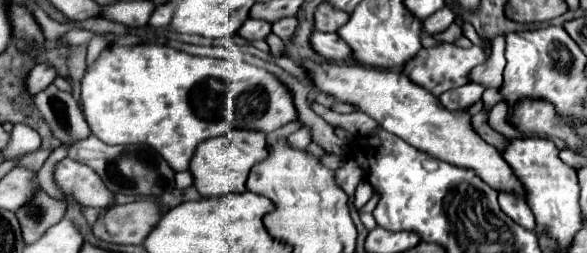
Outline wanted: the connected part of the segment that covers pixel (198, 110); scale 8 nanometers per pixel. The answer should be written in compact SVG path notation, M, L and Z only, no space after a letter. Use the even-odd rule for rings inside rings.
M136 44L136 46L108 46L100 58L86 70L84 78L82 78L82 106L84 106L84 116L86 116L86 122L90 124L92 128L92 134L98 136L102 142L106 144L144 144L144 146L150 146L154 148L158 154L162 154L162 158L166 158L166 162L176 170L188 170L188 164L198 148L198 144L202 144L204 140L208 138L216 138L216 136L222 136L226 134L230 128L234 130L256 130L256 132L274 132L278 130L280 126L286 126L288 122L294 122L298 120L298 110L296 110L296 104L294 104L294 98L292 98L292 92L274 76L270 74L268 70L262 70L262 68L256 68L256 66L250 66L250 72L248 72L248 64L246 62L240 62L236 66L230 66L230 68L224 68L224 76L216 76L216 70L214 68L224 68L224 60L218 60L218 58L206 58L206 56L192 56L192 54L186 54L182 50L172 50L168 46L158 46L158 44Z

